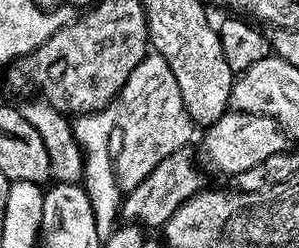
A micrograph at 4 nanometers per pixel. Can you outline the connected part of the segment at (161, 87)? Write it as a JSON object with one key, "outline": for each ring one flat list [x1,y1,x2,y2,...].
{"outline":[[157,53,151,54,135,69,120,99,126,102,126,108,120,111,122,152,117,152,116,170,120,187,129,193,139,189,166,158,193,144,196,122,186,108,184,93,172,65]]}

